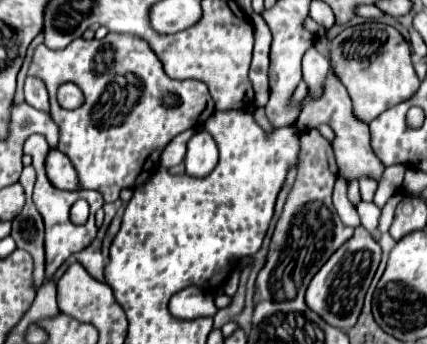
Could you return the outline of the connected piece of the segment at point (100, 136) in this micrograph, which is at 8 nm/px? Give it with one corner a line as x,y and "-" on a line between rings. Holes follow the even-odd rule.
107,33
107,37
91,41
79,37
61,51
51,51
45,45
37,47
27,75
39,77
49,91
51,117
59,127
59,149
71,159
81,189
99,191
103,199
109,203
117,201
121,189
135,189
143,185
159,169
159,157
173,137
177,137
189,127
203,125
213,115
215,105
203,81
197,79
177,81
163,71
165,69
157,59
155,51
149,47
149,43
129,33
-
129,73
137,75
139,79
129,79
-
65,81
75,83
85,95
85,103
73,111
63,109
55,99
57,87

